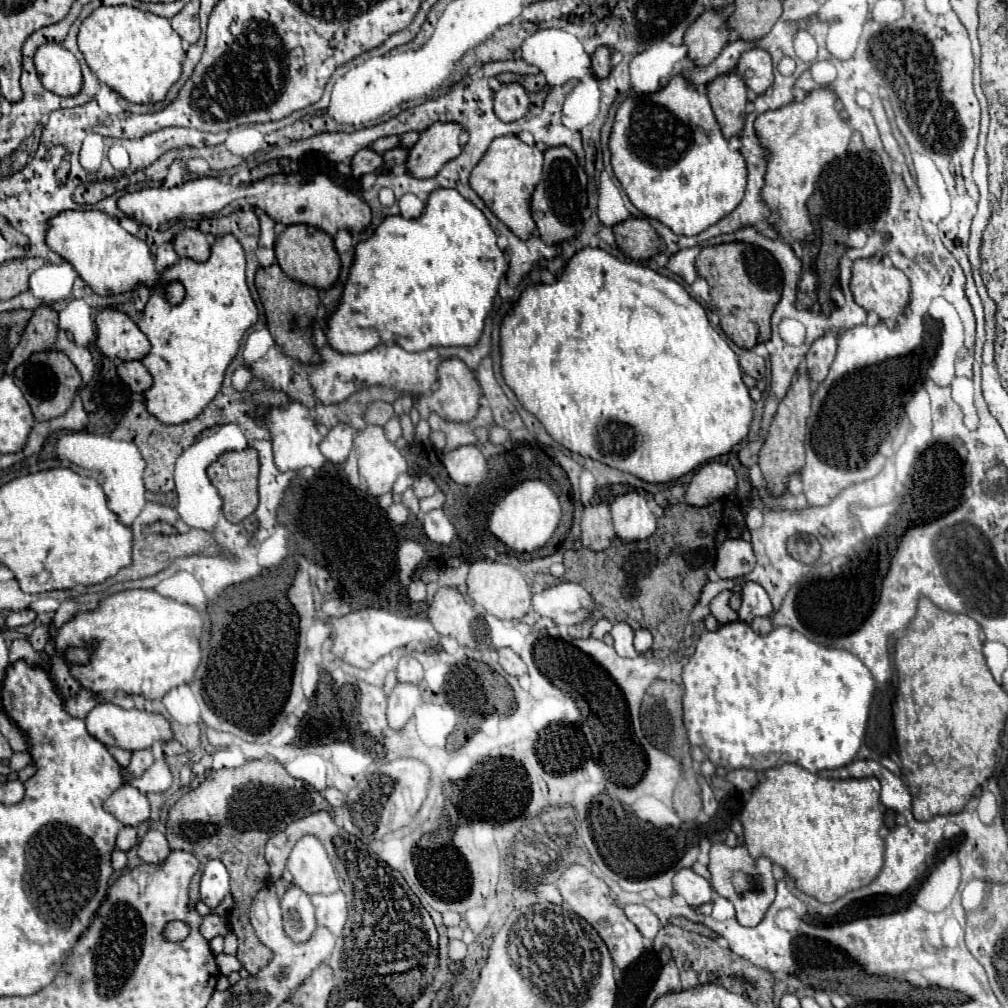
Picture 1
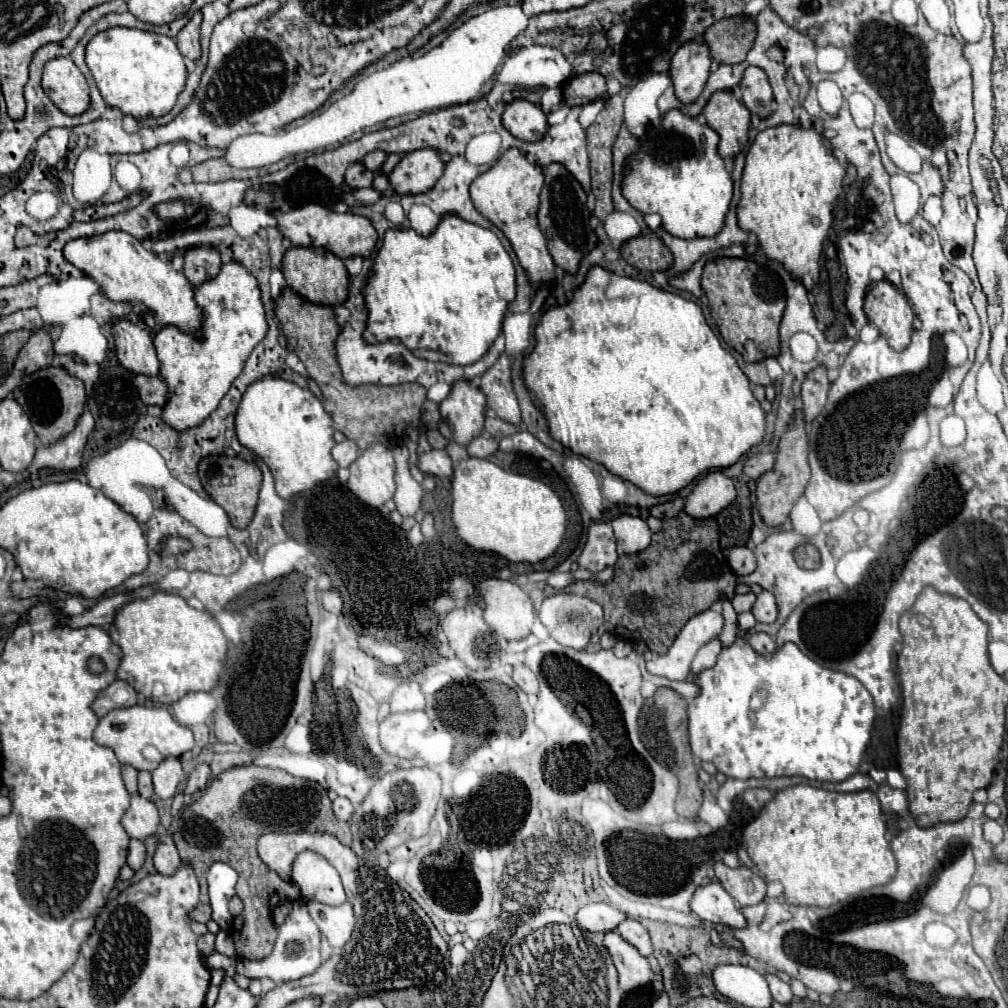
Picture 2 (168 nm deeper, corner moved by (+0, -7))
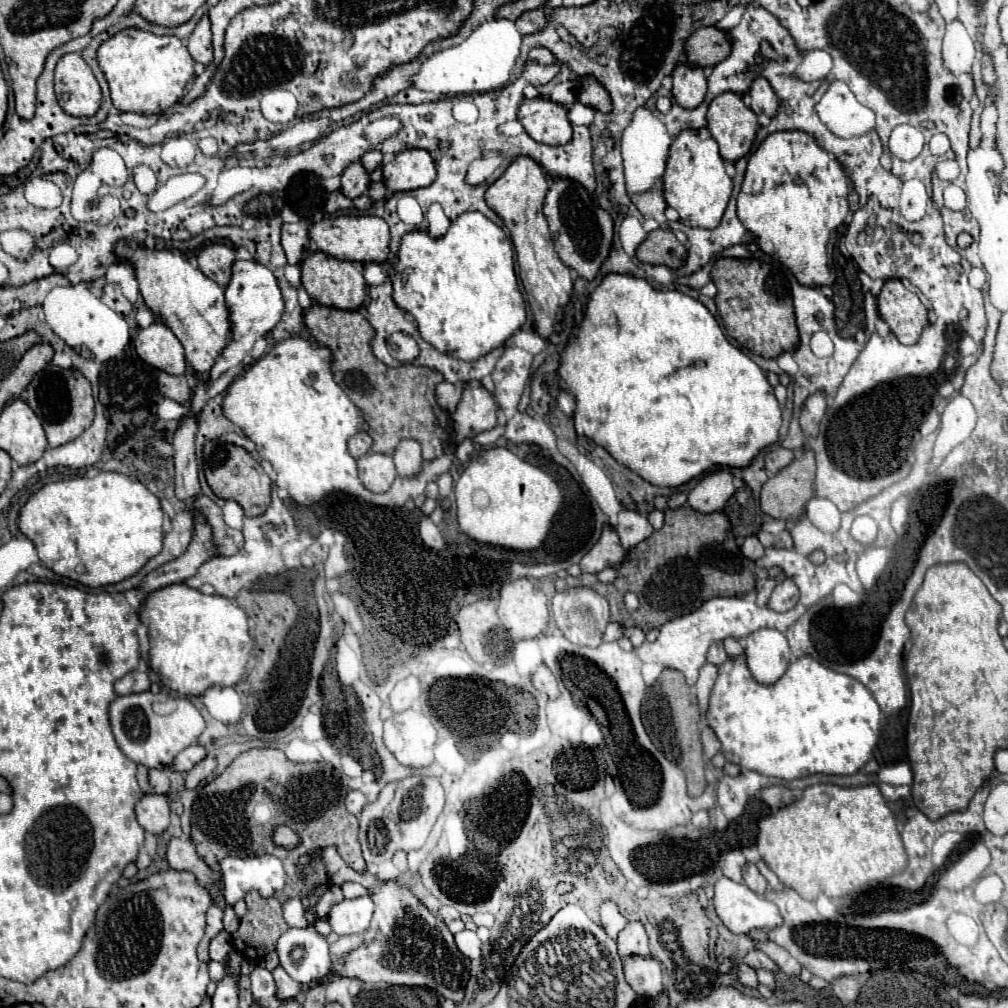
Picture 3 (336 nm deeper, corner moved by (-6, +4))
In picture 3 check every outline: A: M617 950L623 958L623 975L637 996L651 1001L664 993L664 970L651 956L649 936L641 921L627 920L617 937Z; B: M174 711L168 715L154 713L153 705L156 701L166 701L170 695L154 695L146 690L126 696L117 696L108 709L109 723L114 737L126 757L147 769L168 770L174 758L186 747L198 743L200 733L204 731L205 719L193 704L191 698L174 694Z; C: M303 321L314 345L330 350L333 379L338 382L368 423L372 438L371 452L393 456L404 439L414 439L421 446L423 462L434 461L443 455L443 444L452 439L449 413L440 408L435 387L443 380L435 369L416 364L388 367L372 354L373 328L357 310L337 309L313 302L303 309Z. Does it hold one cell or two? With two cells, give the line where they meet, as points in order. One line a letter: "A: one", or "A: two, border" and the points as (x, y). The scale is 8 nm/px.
A: two, border (650, 956), (627, 955), (623, 958)
B: one
C: one

